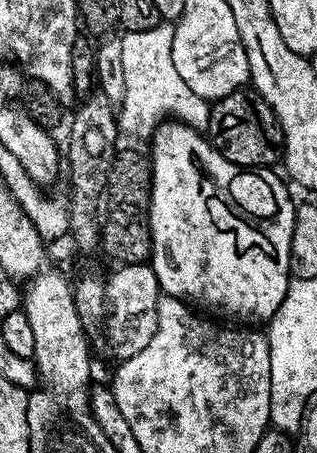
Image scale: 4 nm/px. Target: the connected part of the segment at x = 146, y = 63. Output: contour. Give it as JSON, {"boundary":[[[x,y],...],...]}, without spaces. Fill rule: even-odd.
{"boundary":[[[159,24],[147,32],[128,32],[121,42],[126,91],[119,103],[120,129],[137,138],[148,139],[163,116],[168,116],[192,126],[198,132],[204,131],[209,124],[211,106],[206,99],[195,96],[195,92],[183,84],[179,72],[175,72],[175,64],[171,60],[173,26]]]}

